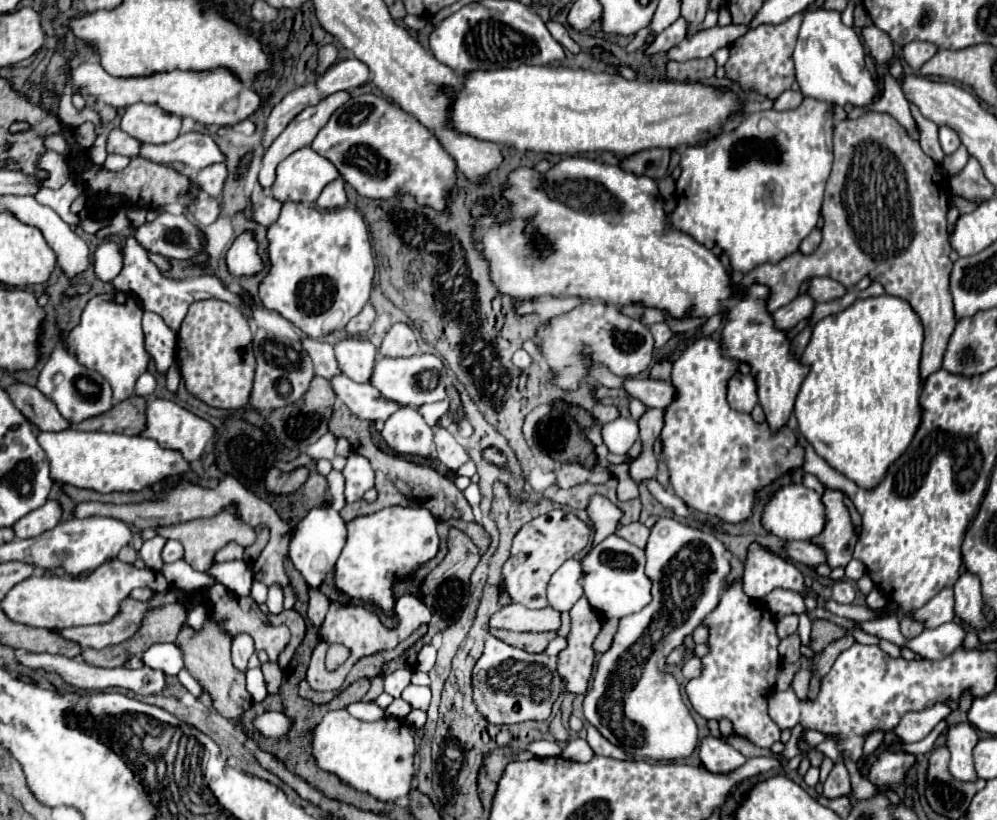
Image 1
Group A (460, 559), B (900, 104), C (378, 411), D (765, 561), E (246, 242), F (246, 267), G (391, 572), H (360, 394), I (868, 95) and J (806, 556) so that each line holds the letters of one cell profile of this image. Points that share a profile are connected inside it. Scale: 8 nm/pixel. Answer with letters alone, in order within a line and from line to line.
A
B
C H
D
E F
G
I
J

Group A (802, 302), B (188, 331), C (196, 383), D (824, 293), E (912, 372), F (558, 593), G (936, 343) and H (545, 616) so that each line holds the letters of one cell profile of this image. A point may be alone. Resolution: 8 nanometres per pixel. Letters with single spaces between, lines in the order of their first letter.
A
B C
D
E
F
G
H

